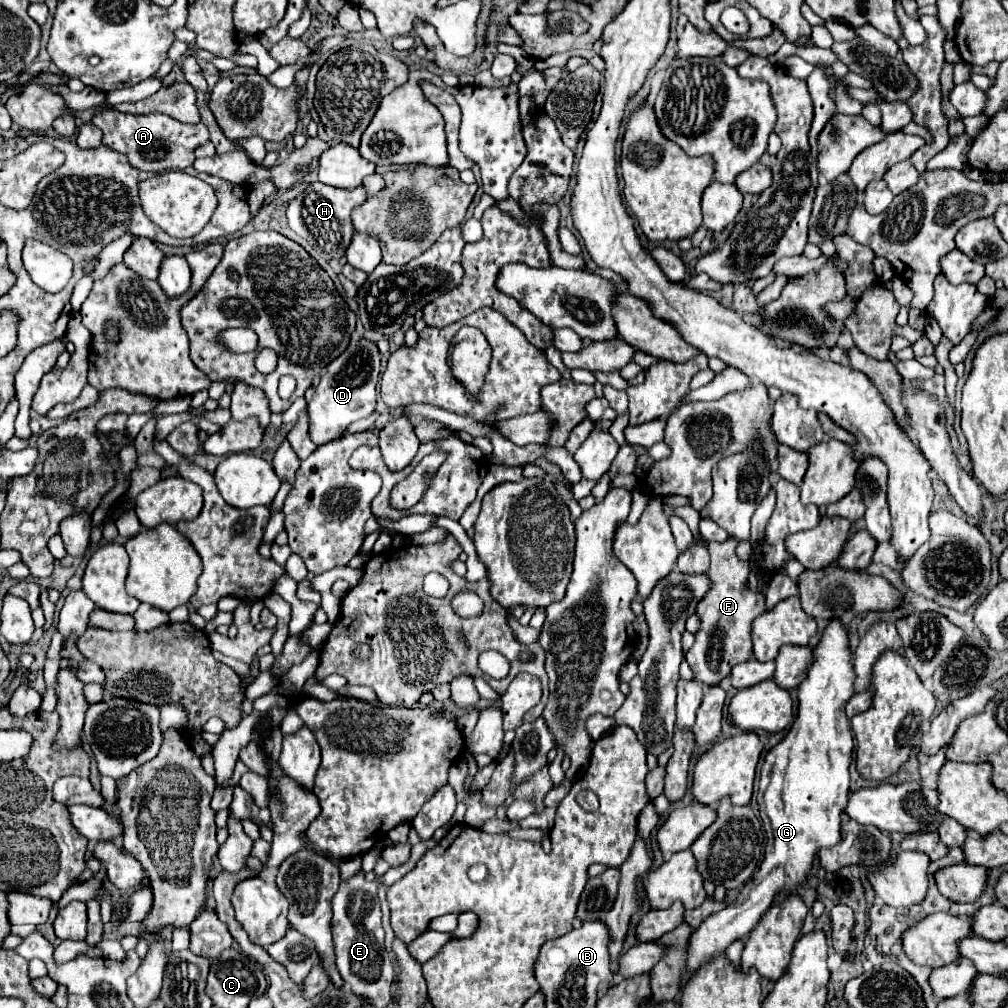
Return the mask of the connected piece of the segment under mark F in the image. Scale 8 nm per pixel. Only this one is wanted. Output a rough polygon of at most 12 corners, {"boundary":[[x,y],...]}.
{"boundary":[[736,538],[710,542],[710,592],[686,652],[706,688],[752,656],[764,596],[744,590]]}

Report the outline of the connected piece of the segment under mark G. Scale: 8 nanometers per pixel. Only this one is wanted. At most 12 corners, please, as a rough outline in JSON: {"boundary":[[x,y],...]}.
{"boundary":[[826,626],[762,764],[764,860],[690,936],[680,986],[840,842],[848,634]]}

